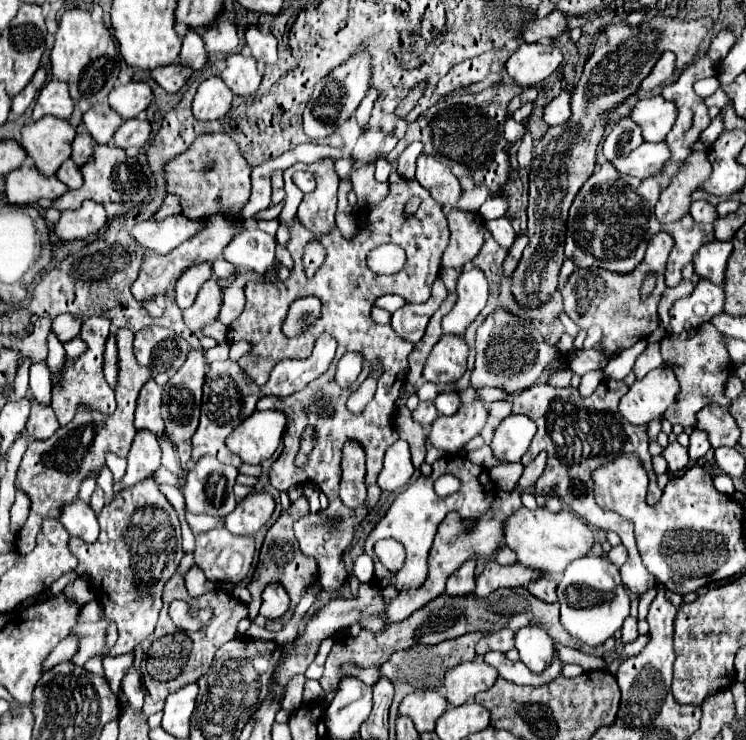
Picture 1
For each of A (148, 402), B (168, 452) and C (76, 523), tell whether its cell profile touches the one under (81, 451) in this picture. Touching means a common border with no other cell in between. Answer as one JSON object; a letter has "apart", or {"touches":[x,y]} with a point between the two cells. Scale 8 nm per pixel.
{"A":{"touches":[136,404]},"B":"apart","C":{"touches":[64,505]}}

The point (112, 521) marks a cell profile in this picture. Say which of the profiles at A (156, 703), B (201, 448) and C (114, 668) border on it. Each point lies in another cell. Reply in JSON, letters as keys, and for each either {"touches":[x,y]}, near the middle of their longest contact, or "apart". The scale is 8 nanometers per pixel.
{"A":{"touches":[142,641]},"B":"apart","C":{"touches":[116,655]}}

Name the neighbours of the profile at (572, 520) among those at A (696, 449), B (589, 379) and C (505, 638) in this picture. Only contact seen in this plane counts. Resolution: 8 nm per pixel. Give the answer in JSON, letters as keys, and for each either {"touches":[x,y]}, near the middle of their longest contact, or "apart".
{"A":"apart","B":"apart","C":"apart"}

